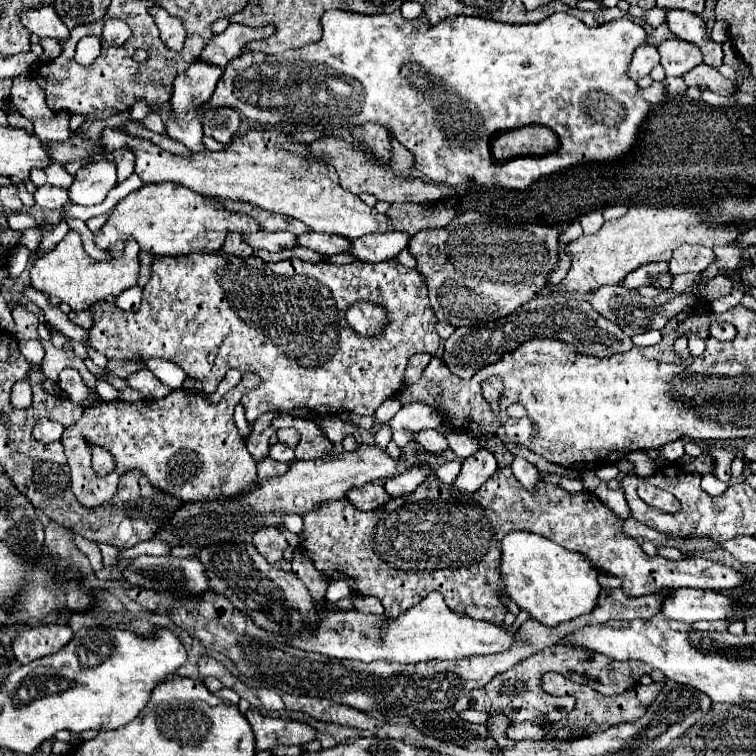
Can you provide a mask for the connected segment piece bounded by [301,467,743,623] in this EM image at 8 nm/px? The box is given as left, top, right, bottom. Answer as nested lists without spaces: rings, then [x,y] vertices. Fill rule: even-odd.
[[[509,467],[497,469],[495,475],[475,493],[463,493],[457,491],[453,485],[441,485],[437,479],[429,479],[429,483],[417,487],[413,495],[393,497],[385,507],[377,511],[359,511],[353,503],[349,503],[349,499],[339,499],[333,503],[321,503],[317,511],[303,515],[303,523],[305,531],[301,533],[301,545],[309,551],[311,559],[315,561],[315,567],[323,571],[329,579],[347,581],[349,587],[361,595],[379,597],[385,607],[385,613],[393,619],[401,611],[419,603],[431,591],[439,591],[453,611],[465,613],[473,619],[503,623],[507,607],[497,597],[497,591],[503,589],[501,579],[497,575],[497,567],[501,561],[501,539],[515,529],[545,535],[547,539],[553,539],[569,551],[583,553],[599,571],[619,577],[623,581],[623,593],[631,597],[641,597],[677,587],[719,591],[737,587],[743,581],[743,577],[735,569],[729,569],[723,563],[715,563],[709,559],[687,557],[681,561],[671,561],[659,555],[651,557],[639,547],[633,537],[625,535],[623,519],[615,515],[609,507],[605,507],[595,493],[567,493],[559,485],[551,483],[541,483],[535,493],[529,493],[521,487]]]

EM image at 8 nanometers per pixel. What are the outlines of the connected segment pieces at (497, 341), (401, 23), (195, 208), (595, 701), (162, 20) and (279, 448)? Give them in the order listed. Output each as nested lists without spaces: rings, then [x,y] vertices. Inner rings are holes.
[[[533,297],[529,303],[515,309],[511,315],[505,315],[497,321],[479,323],[473,327],[455,329],[455,333],[445,341],[443,361],[457,377],[473,377],[479,369],[495,363],[505,353],[521,347],[531,339],[559,339],[563,343],[575,345],[577,353],[593,357],[609,357],[633,349],[633,341],[619,325],[601,317],[589,301],[575,297]]]
[[[331,9],[321,17],[321,27],[323,27],[321,41],[315,45],[309,45],[309,47],[301,47],[297,51],[285,51],[277,57],[253,53],[253,51],[241,53],[239,57],[229,61],[223,77],[219,79],[219,83],[215,87],[213,97],[207,103],[211,107],[231,107],[231,109],[239,111],[243,117],[247,117],[249,121],[255,121],[261,125],[271,125],[271,127],[277,127],[277,125],[323,125],[323,127],[351,129],[355,125],[365,125],[365,123],[373,121],[373,123],[383,125],[391,133],[391,137],[395,137],[403,147],[407,147],[415,155],[417,169],[423,171],[423,175],[429,177],[431,181],[445,183],[449,187],[457,187],[457,185],[473,181],[481,187],[501,187],[501,189],[515,189],[515,191],[523,191],[531,183],[535,183],[547,175],[561,173],[569,167],[577,167],[583,163],[615,165],[615,163],[623,161],[635,149],[639,129],[651,111],[651,103],[639,95],[641,87],[627,73],[633,51],[641,43],[647,41],[647,35],[639,23],[635,23],[627,17],[599,25],[599,27],[587,27],[581,19],[577,19],[569,13],[553,13],[545,21],[535,23],[535,25],[533,23],[531,25],[511,25],[511,23],[499,23],[499,21],[481,19],[481,17],[449,17],[437,25],[429,25],[421,19],[413,19],[413,21],[403,19],[401,11],[395,11],[393,15],[385,15],[385,13],[383,15],[365,15],[365,13],[349,13],[349,11],[341,11],[341,9]],[[525,125],[545,125],[545,127],[553,129],[561,141],[559,153],[518,156],[511,161],[497,163],[491,155],[493,133],[501,133],[501,131],[517,129],[517,127],[525,127]]]
[[[175,183],[145,185],[123,197],[111,211],[107,223],[95,233],[95,245],[103,251],[121,255],[129,237],[133,237],[141,251],[157,255],[191,255],[217,251],[223,245],[227,233],[251,233],[259,225],[255,219],[243,213],[229,213],[219,203],[203,199],[203,195],[189,191],[187,187]]]
[[[545,673],[541,677],[541,687],[549,693],[549,695],[571,695],[575,697],[575,709],[561,721],[555,721],[549,729],[547,729],[547,739],[545,741],[571,741],[577,737],[585,737],[585,735],[593,735],[595,731],[607,731],[609,727],[615,727],[619,723],[631,723],[639,717],[643,717],[645,713],[645,705],[641,705],[635,697],[635,689],[625,691],[623,695],[615,695],[615,697],[605,697],[601,693],[597,693],[595,689],[591,689],[589,685],[579,685],[573,683],[569,679],[565,679],[559,673]]]
[[[153,5],[151,7],[151,17],[155,19],[159,31],[161,31],[161,37],[163,41],[169,45],[169,47],[179,47],[185,39],[185,29],[181,25],[179,19],[171,17],[163,7],[159,5]]]
[[[275,443],[273,447],[271,447],[271,453],[269,453],[273,459],[277,459],[277,461],[283,461],[283,463],[293,463],[295,461],[295,451],[293,449],[289,449],[287,445],[283,445],[283,443]]]

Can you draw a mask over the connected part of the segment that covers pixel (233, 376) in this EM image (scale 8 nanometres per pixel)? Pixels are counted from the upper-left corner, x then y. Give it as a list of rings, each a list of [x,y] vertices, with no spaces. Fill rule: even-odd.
[[[229,369],[227,371],[227,375],[225,375],[225,379],[219,383],[219,387],[217,387],[217,391],[215,393],[211,393],[211,395],[205,395],[209,401],[213,401],[213,403],[217,403],[229,389],[233,389],[235,385],[237,385],[237,381],[241,381],[241,373],[237,371],[237,369]]]

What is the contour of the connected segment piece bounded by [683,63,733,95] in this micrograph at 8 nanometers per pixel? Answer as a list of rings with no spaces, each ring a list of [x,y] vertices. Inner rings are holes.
[[[701,63],[695,69],[691,69],[689,73],[685,73],[683,81],[689,87],[707,87],[721,95],[731,95],[731,91],[733,91],[733,83],[729,79],[725,79],[717,69],[709,67],[705,63]]]

